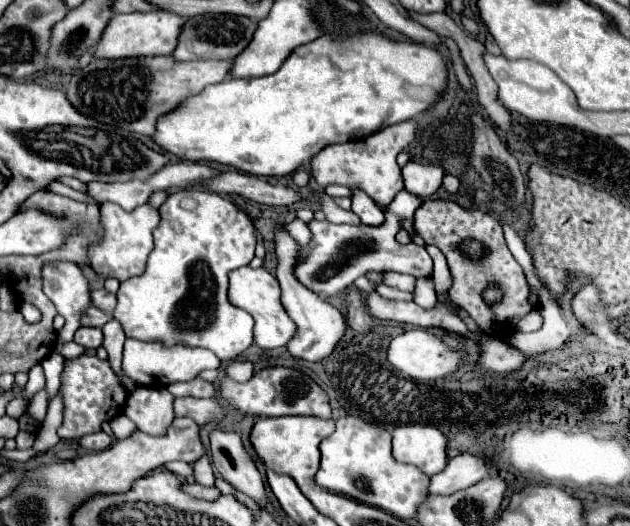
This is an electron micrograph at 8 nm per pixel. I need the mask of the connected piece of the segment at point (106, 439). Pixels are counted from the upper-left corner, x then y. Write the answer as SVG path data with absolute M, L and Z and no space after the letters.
M97 432L97 434L87 434L83 438L77 438L77 444L89 452L99 452L111 446L111 436L107 436L105 432Z

